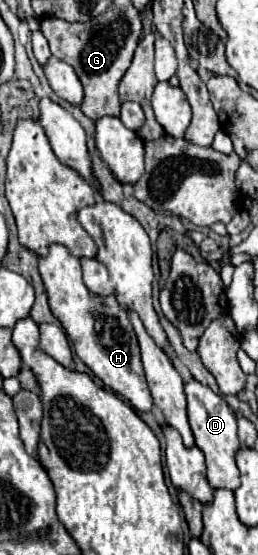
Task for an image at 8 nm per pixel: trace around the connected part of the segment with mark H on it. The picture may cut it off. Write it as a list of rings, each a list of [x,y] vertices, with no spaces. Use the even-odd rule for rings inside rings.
[[[52,244],[48,256],[38,258],[38,266],[46,286],[50,310],[70,336],[78,358],[92,370],[96,378],[104,382],[106,390],[126,398],[138,412],[150,412],[152,396],[144,378],[140,348],[128,312],[124,312],[116,300],[112,300],[112,296],[100,298],[90,294],[82,282],[80,260],[74,258],[64,246]]]

